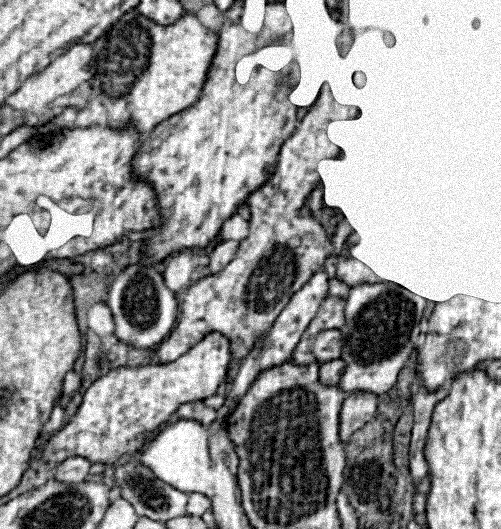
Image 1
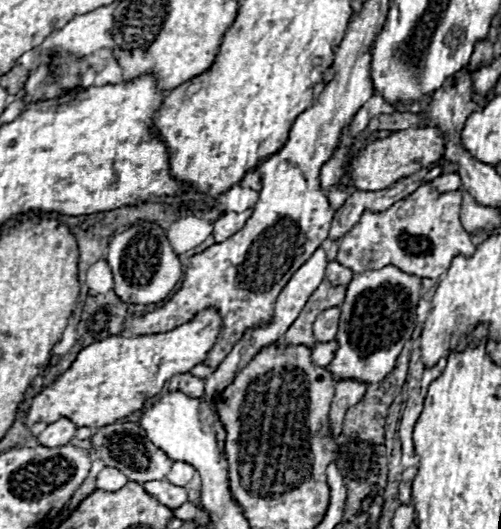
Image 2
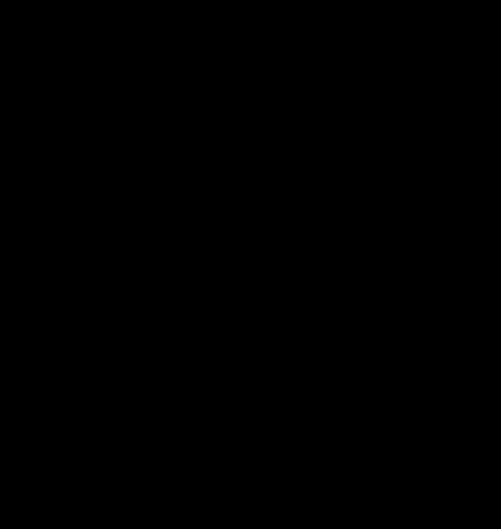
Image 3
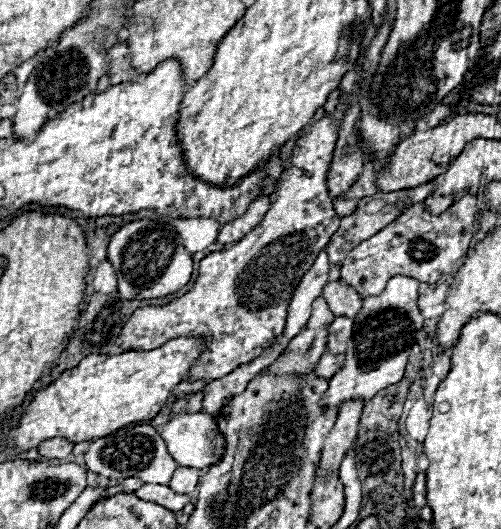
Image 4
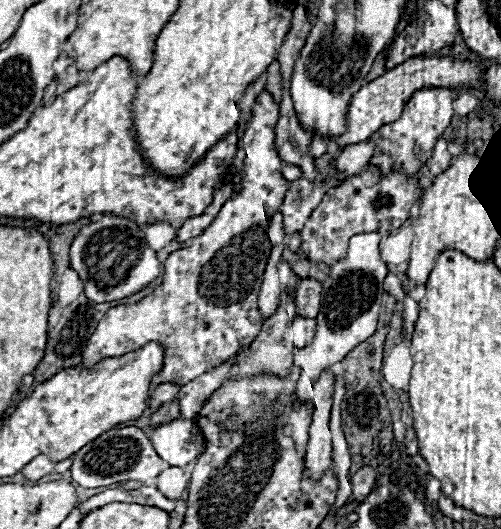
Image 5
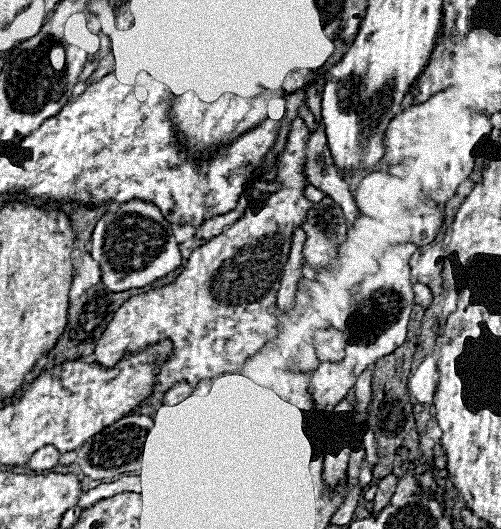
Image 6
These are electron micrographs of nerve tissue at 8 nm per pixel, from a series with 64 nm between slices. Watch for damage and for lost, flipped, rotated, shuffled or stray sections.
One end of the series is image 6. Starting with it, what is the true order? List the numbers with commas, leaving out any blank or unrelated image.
6, 5, 4, 2, 1

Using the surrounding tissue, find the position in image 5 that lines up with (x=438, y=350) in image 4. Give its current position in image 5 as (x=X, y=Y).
(x=408, y=298)

